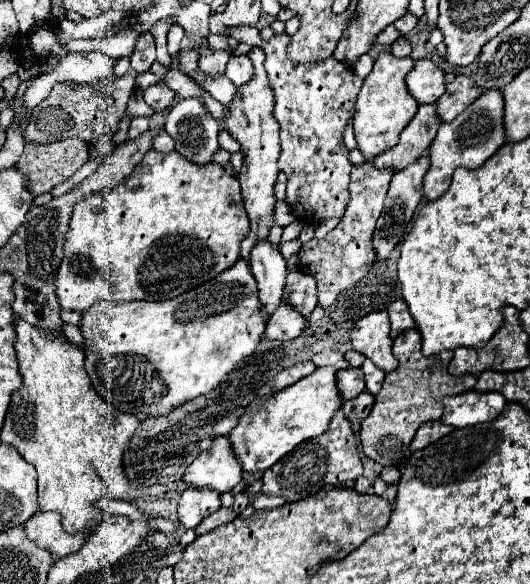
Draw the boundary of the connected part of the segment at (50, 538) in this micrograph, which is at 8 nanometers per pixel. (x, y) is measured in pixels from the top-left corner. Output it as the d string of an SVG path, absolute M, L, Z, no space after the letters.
M37 511L23 523L23 529L27 537L39 545L41 549L47 549L55 559L63 559L71 553L75 553L87 537L83 533L71 535L61 527L61 517L59 513L51 511Z

